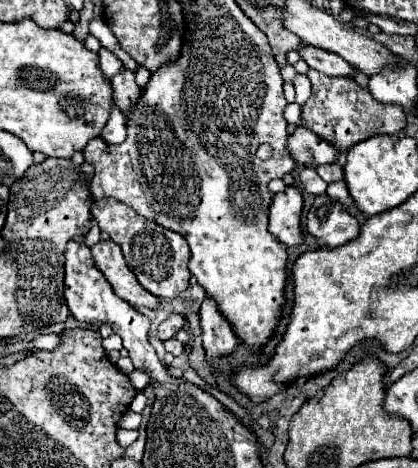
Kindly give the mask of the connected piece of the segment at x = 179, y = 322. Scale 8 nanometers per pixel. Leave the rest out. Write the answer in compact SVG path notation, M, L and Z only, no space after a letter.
M171 314L165 322L159 324L157 338L159 338L161 342L171 340L171 338L173 338L181 328L183 328L183 324L185 324L185 316L181 316L181 314Z

